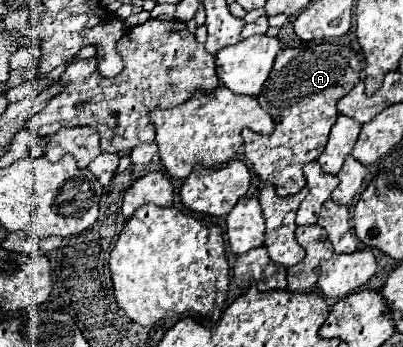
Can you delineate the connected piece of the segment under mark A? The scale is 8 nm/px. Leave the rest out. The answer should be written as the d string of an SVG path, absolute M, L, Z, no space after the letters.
M321 43L311 47L283 49L265 81L257 101L273 117L275 131L271 135L243 131L245 157L261 181L273 185L279 195L293 195L305 187L303 165L315 161L325 145L327 135L337 119L337 101L347 95L359 81L361 61L349 47L337 43Z

